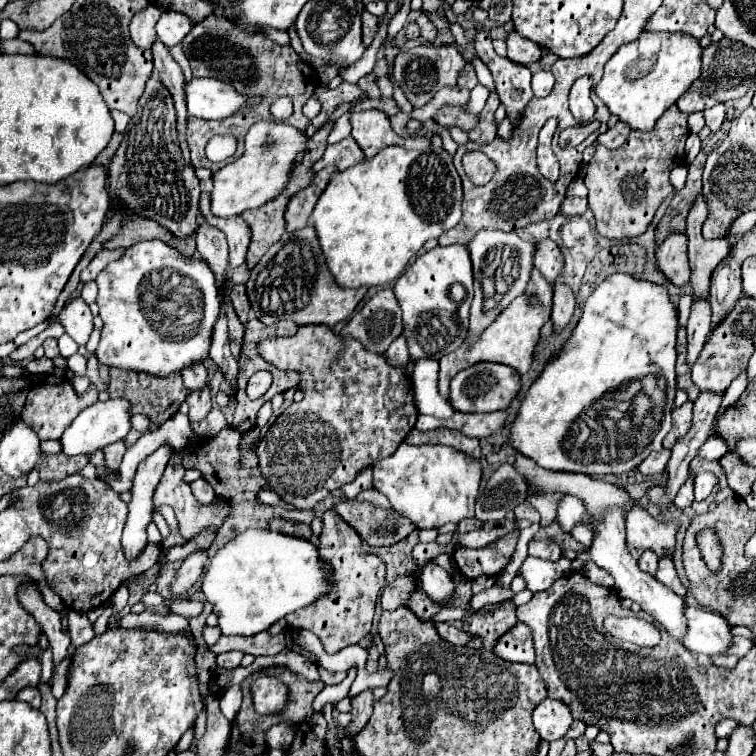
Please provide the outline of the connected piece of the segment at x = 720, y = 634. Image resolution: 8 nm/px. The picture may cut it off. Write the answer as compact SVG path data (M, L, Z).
M685 606L689 634L685 634L683 646L693 654L717 654L721 656L731 644L731 628L723 616L705 608Z

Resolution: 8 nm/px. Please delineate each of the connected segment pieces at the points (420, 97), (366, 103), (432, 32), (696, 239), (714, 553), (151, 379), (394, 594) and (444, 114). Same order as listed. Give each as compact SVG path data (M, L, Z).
M453 46L445 48L445 52L447 52L447 56L439 56L441 52L431 50L431 48L413 48L405 54L397 54L395 66L393 66L393 76L395 76L397 84L401 86L403 94L407 96L407 100L413 104L413 108L425 106L441 88L457 86L457 74L465 66L465 60L463 60L461 52Z
M381 96L381 98L375 98L375 100L367 98L367 100L357 102L357 104L353 104L353 106L349 108L349 112L363 112L363 110L381 110L381 112L387 114L387 116L393 116L393 114L399 112L395 100L393 100L393 98L383 98L383 96Z
M419 16L417 20L415 20L417 24L419 24L419 30L421 30L421 36L425 38L425 40L429 40L429 42L433 42L435 40L435 36L437 36L437 30L435 30L435 26L429 22L429 18L427 16Z
M697 196L687 216L687 240L689 240L689 268L691 268L691 296L695 300L709 296L710 279L715 266L731 252L733 244L725 238L706 240L702 226L708 216L708 207L703 196Z
M701 530L697 534L697 546L699 552L707 564L707 568L713 570L721 570L721 544L717 540L717 534L713 534L713 530Z
M111 368L109 396L129 400L131 414L145 414L153 424L159 426L177 414L181 402L187 398L187 392L179 372L173 372L173 376L159 378L159 376L145 376L145 372L117 372L117 368Z
M401 576L387 584L381 592L381 608L383 610L397 610L399 606L405 606L409 594L415 590L413 576Z
M443 106L443 108L433 116L433 120L435 120L441 128L445 128L445 130L457 126L457 128L461 128L461 130L465 130L465 132L477 128L477 124L479 124L479 116L465 112L461 106Z

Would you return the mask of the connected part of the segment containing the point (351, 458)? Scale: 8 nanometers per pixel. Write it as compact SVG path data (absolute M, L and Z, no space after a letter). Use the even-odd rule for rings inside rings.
M301 326L299 332L291 338L279 338L279 336L269 336L265 340L259 342L259 354L261 358L265 358L265 362L281 368L285 371L299 372L301 380L299 380L299 390L303 390L303 400L301 404L291 404L277 420L275 424L267 430L267 434L261 438L259 442L259 448L257 448L257 456L259 456L259 466L261 466L261 472L265 476L265 480L271 484L271 488L277 492L277 494L293 494L293 496L307 496L309 492L317 490L317 488L327 488L327 490L335 490L335 488L341 488L343 484L349 484L355 480L355 476L363 470L363 468L369 468L373 466L377 460L385 458L385 456L391 456L397 446L405 440L405 436L413 430L415 426L415 420L417 420L417 406L415 406L415 398L413 398L413 390L411 390L411 380L407 378L407 368L397 368L397 366L391 366L387 362L387 358L383 354L375 354L375 352L369 352L365 350L359 340L353 340L353 338L341 338L337 334L331 332L331 328L327 326Z

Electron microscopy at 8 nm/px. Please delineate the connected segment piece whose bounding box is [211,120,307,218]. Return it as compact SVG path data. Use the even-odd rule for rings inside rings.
M261 120L255 122L245 134L245 154L231 164L225 164L213 174L213 190L211 190L211 212L219 218L243 214L245 210L259 208L261 204L273 200L285 184L289 182L293 160L299 152L307 148L307 138L297 128L283 124Z

